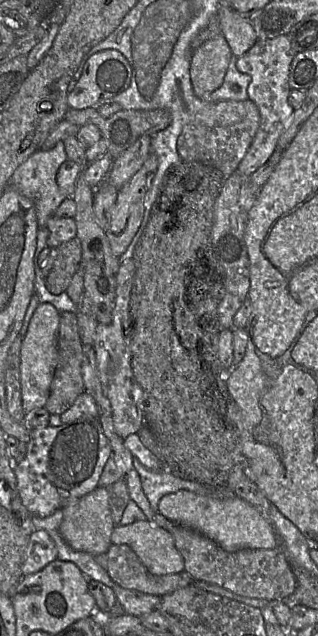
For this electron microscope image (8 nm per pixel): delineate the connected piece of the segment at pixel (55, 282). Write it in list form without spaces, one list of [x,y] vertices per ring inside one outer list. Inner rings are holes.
[[[74,238],[52,250],[55,250],[55,260],[45,277],[45,285],[51,294],[59,295],[67,291],[73,276],[81,267],[82,247],[79,239]]]

